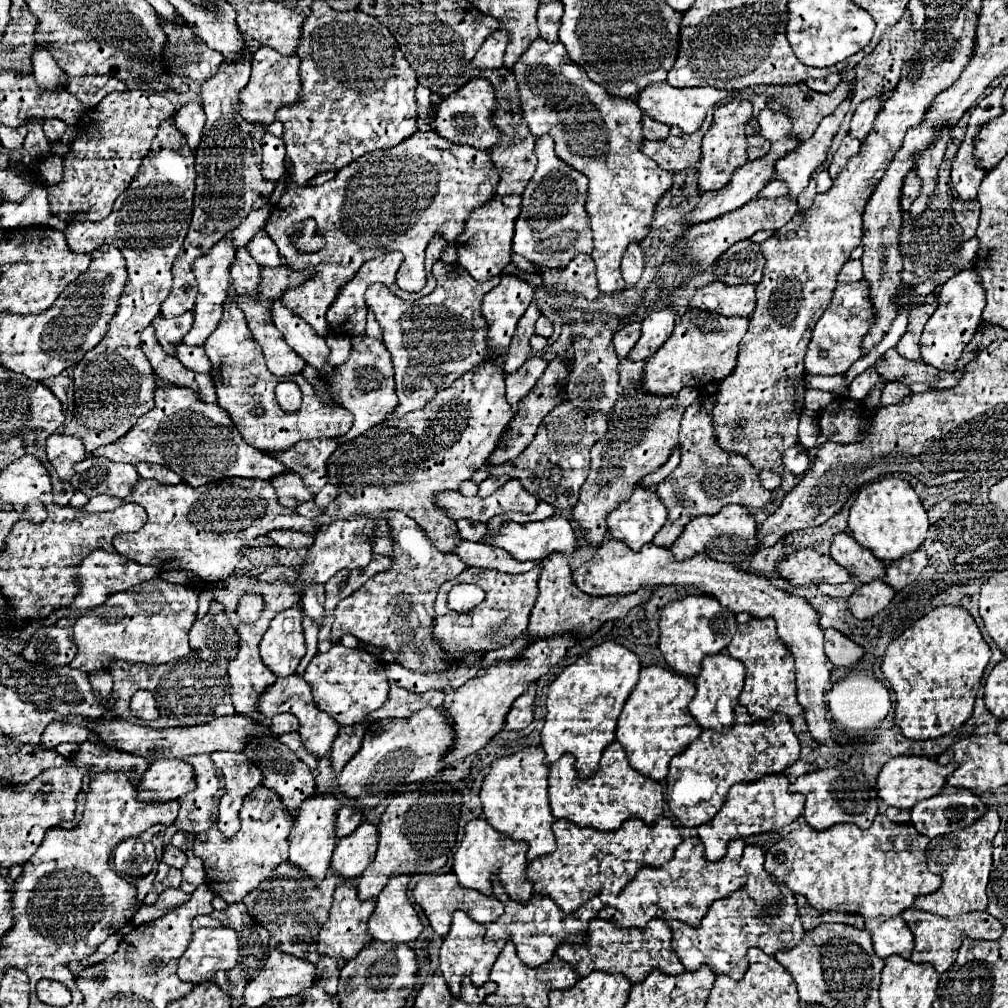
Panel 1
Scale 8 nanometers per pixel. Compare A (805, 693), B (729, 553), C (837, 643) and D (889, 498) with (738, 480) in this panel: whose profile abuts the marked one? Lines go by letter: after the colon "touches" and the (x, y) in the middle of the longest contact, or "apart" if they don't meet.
A: touches (660, 546)
B: touches (707, 514)
C: apart
D: apart

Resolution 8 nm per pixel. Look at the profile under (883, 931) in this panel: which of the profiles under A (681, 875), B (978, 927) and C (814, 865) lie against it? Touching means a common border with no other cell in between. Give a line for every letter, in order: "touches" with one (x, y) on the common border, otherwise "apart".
A: apart
B: touches (911, 934)
C: touches (883, 917)

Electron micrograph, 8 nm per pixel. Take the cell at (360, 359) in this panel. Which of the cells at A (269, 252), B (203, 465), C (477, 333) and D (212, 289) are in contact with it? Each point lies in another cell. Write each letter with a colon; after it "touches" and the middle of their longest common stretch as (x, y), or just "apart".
A: apart
B: apart
C: touches (393, 375)
D: apart

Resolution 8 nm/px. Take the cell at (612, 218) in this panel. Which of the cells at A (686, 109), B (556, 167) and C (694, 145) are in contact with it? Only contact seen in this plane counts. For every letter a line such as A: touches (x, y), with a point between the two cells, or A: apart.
A: touches (638, 106)
B: touches (587, 184)
C: touches (651, 158)

